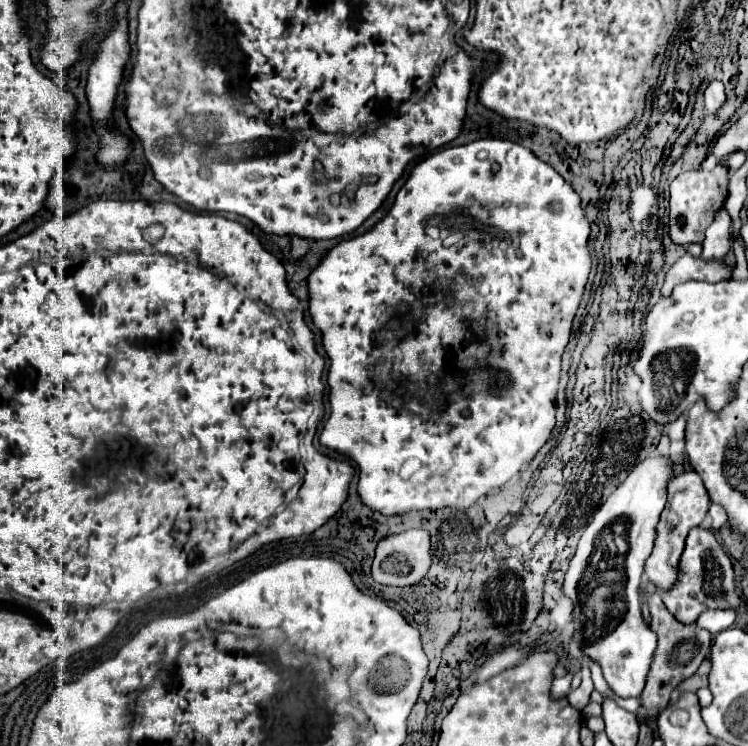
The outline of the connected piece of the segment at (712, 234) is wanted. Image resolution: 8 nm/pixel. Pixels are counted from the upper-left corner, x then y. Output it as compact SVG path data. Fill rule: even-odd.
M726 209L718 211L714 223L706 229L706 239L702 243L702 259L704 261L722 261L732 247L730 237L730 215Z

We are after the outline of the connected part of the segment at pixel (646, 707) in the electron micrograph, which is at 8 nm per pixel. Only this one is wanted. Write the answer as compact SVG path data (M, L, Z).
M652 595L648 599L648 607L650 607L650 629L658 635L658 647L652 657L652 665L650 665L650 671L646 677L646 687L640 695L640 703L642 703L642 721L652 723L656 719L656 715L668 705L670 695L678 687L678 683L682 679L694 675L694 671L706 659L706 655L710 651L712 635L706 629L700 629L696 621L680 623L674 615L670 615L670 611L666 611L666 607L658 595Z

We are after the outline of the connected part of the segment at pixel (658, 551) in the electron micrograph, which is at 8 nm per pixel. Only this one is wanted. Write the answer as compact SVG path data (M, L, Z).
M694 471L674 473L670 477L670 481L668 481L668 503L666 503L662 517L660 517L660 523L658 523L658 535L656 535L654 551L652 551L650 559L646 561L646 575L658 589L666 591L674 583L678 559L680 559L682 549L684 549L684 539L686 539L690 529L698 527L704 521L708 505L710 505L710 499L706 499L706 489L702 487L702 481Z

